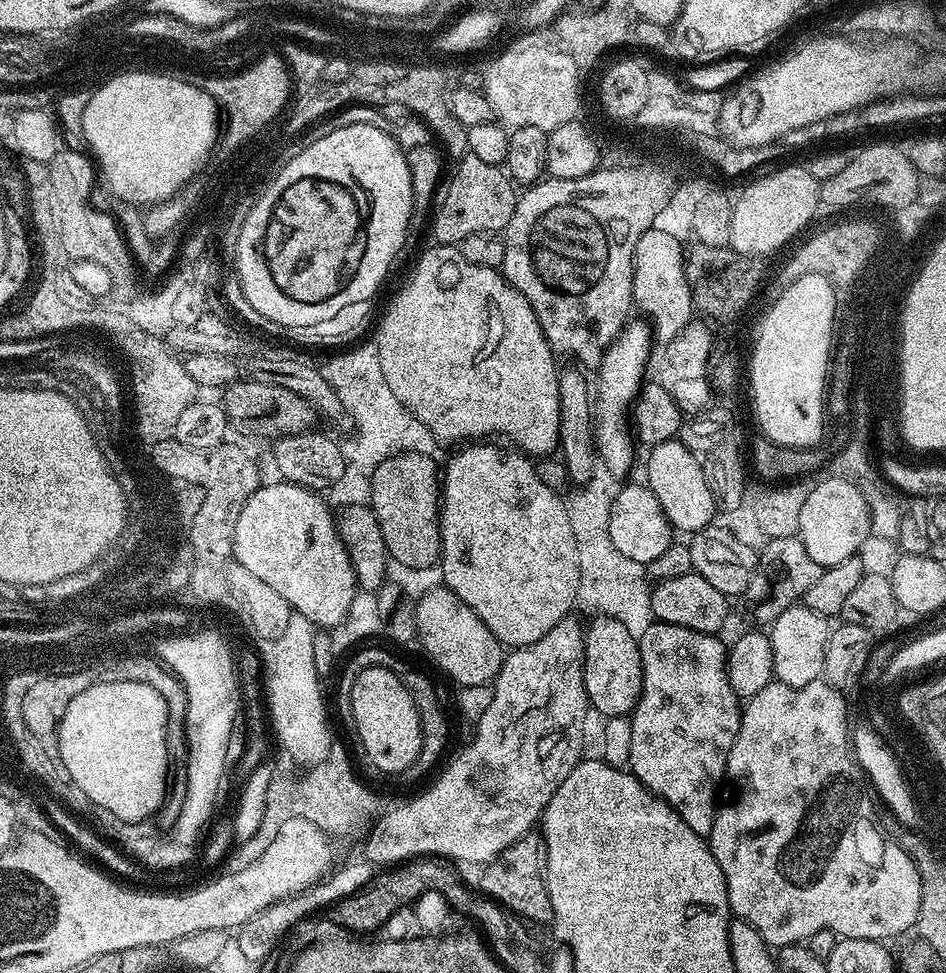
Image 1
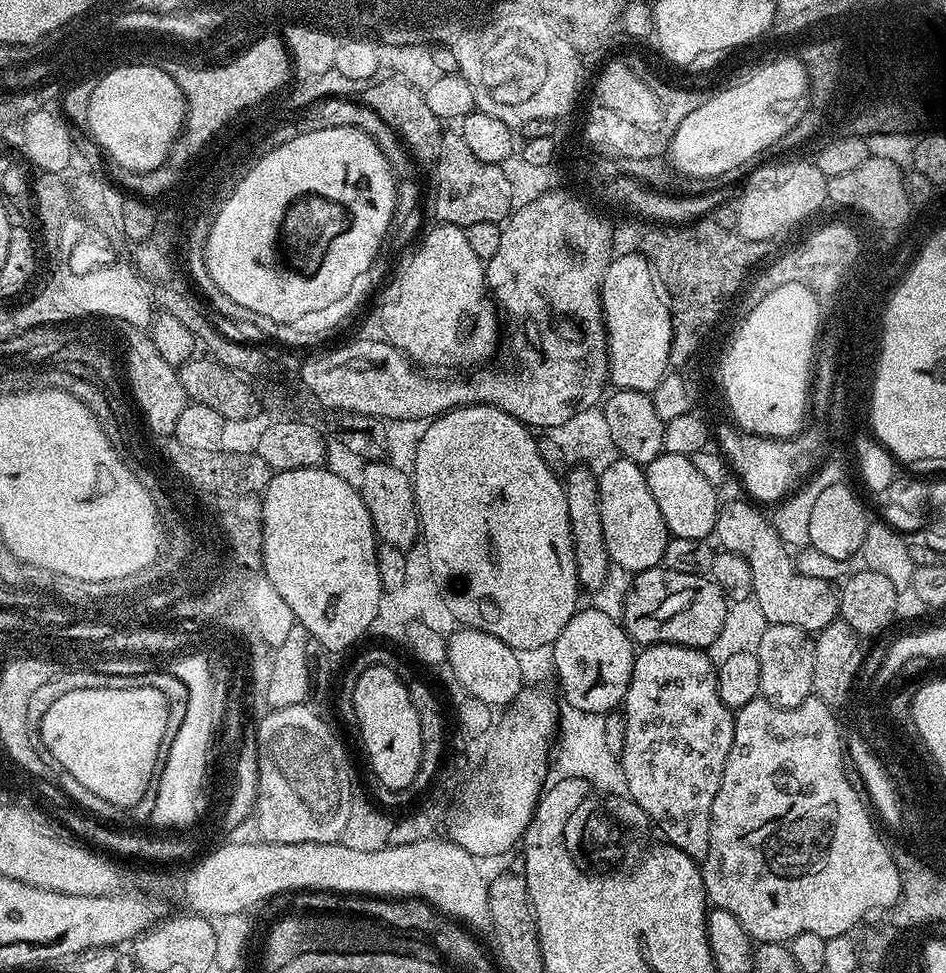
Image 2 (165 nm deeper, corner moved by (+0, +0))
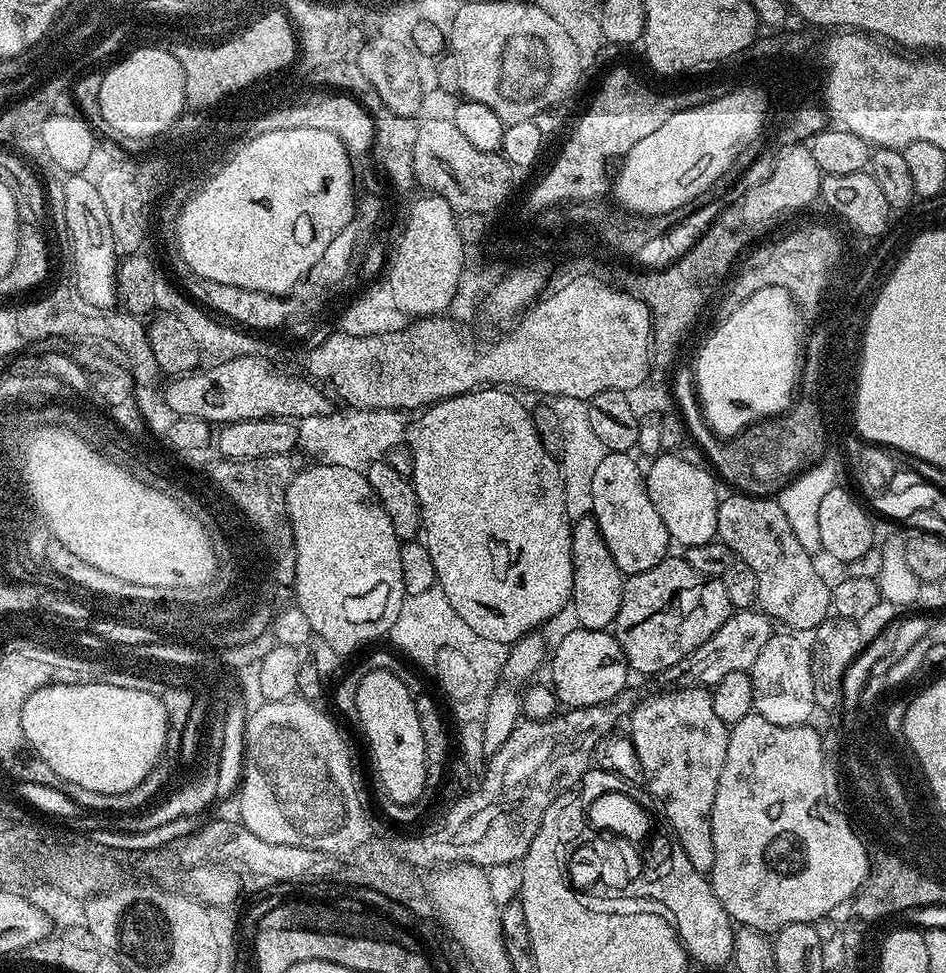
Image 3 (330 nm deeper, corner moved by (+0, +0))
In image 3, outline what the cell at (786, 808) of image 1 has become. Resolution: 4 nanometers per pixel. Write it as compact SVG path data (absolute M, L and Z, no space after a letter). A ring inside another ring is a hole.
M753 710L749 716L742 718L742 722L729 727L726 762L722 766L722 774L718 774L718 790L714 794L712 833L714 834L714 866L710 879L714 894L718 894L718 902L722 902L726 914L737 925L753 928L765 934L775 934L782 926L790 926L794 922L807 924L820 922L827 912L834 911L839 904L847 905L870 875L868 848L861 833L857 829L856 832L852 829L847 814L840 809L840 788L836 785L835 774L828 769L824 740L808 724L778 726L774 722L766 722L766 718L762 718Z

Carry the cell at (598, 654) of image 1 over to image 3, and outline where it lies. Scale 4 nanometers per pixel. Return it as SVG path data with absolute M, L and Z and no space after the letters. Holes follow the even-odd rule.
M579 627L573 632L567 632L554 647L550 662L551 658L551 687L555 691L557 701L569 709L607 704L608 701L615 700L619 692L629 687L630 669L622 654L622 646L618 646L611 631Z

